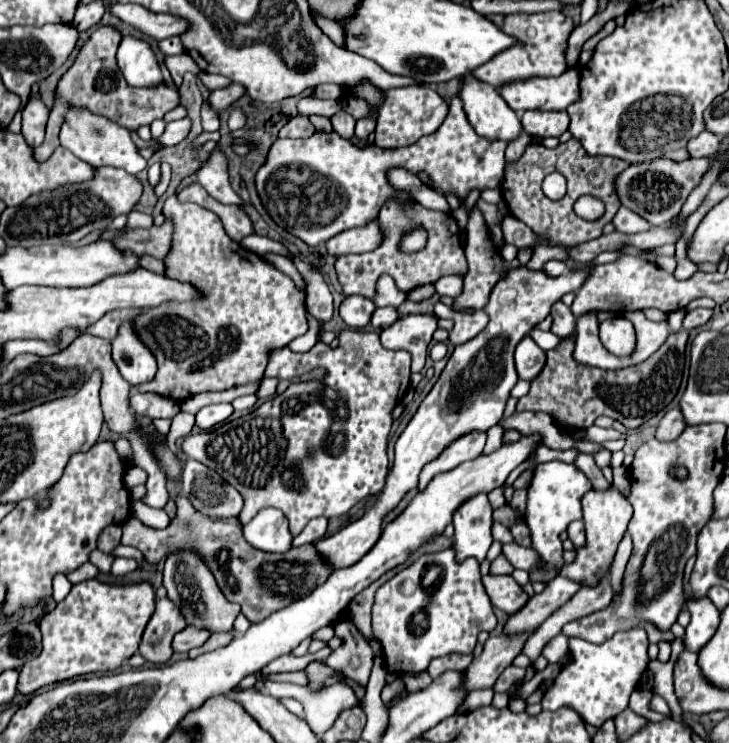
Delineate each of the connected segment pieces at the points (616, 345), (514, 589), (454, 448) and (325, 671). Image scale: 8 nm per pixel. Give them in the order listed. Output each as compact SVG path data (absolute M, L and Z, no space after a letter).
M626 317L606 319L600 323L600 341L610 353L618 357L626 357L636 347L634 325Z
M486 575L482 583L486 587L492 605L502 609L506 615L514 615L528 601L528 593L510 575L498 575L498 577Z
M468 433L460 439L456 439L450 447L444 449L444 453L438 459L430 461L422 469L420 479L418 479L418 491L424 491L424 485L428 485L432 481L432 477L446 473L446 471L452 471L460 463L476 459L478 455L482 455L484 443L486 443L486 433Z
M320 661L310 663L310 665L306 667L306 673L308 673L308 677L310 677L310 687L312 687L312 689L322 689L322 687L324 687L324 685L322 685L322 681L324 681L326 677L338 675L336 671L330 671L330 667L328 667L328 665L324 667Z

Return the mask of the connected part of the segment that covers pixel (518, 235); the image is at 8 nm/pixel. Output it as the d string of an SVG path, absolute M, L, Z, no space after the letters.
M506 215L504 217L504 223L502 223L502 239L504 239L504 243L516 245L518 249L524 249L524 247L530 249L538 241L532 235L530 227L524 225L520 219L516 219L512 215Z

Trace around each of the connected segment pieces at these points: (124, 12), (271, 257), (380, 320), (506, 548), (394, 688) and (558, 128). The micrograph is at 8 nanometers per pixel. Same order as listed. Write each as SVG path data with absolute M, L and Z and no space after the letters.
M112 2L110 5L112 13L116 17L120 17L122 21L130 23L132 27L140 29L142 33L162 41L166 37L174 37L174 35L182 35L188 29L188 21L184 17L178 15L170 15L170 13L152 13L148 9L144 9L142 5L122 5L122 3Z
M268 253L264 255L263 258L294 280L294 283L299 290L303 290L305 288L302 276L288 258L273 253Z
M380 307L374 311L370 325L374 329L386 329L396 321L398 321L398 309L396 307Z
M516 541L514 543L506 543L502 545L502 555L512 563L514 569L530 569L530 567L536 567L540 563L540 559L536 557L536 551L532 555L532 549L528 547L522 547L518 545Z
M396 679L396 681L388 683L388 685L384 685L384 689L382 689L382 701L384 701L384 703L390 703L390 701L396 699L402 691L404 691L404 683L402 683L402 679Z
M526 111L522 115L522 127L532 137L560 137L568 129L566 111Z

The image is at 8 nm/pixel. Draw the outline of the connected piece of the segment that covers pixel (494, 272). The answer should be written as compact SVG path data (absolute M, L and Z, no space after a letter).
M474 207L470 219L468 219L468 227L466 227L468 235L466 235L466 261L468 261L468 273L464 275L464 289L462 293L454 299L452 309L454 311L464 311L464 309L484 309L488 303L488 297L492 293L492 287L498 283L498 267L508 265L502 257L494 255L488 247L488 227L486 221L482 217L482 213Z

